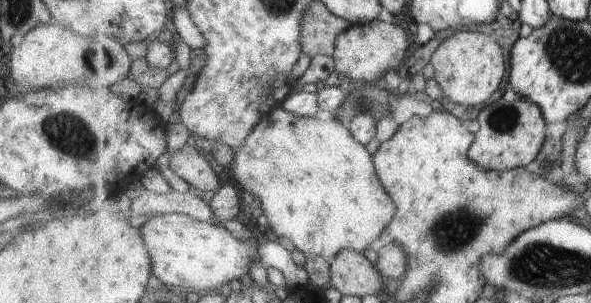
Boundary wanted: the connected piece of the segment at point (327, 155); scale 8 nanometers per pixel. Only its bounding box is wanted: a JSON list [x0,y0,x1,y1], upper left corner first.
[232,105,398,261]

